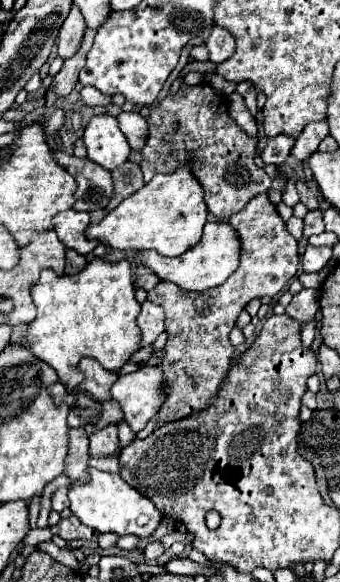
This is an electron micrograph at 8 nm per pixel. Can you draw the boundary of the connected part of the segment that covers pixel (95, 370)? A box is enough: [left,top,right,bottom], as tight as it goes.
[69,359,123,433]

